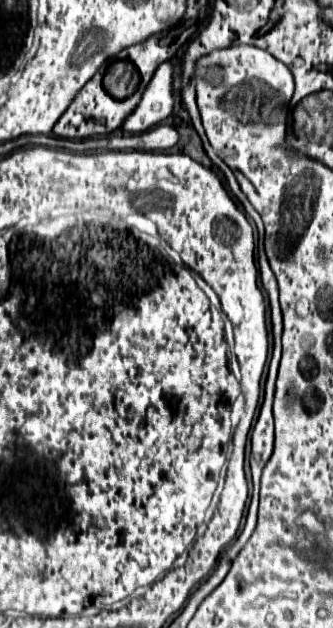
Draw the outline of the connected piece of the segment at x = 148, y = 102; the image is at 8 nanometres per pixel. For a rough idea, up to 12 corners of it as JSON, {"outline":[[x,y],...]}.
{"outline":[[172,63],[160,65],[124,131],[144,133],[174,111]]}

